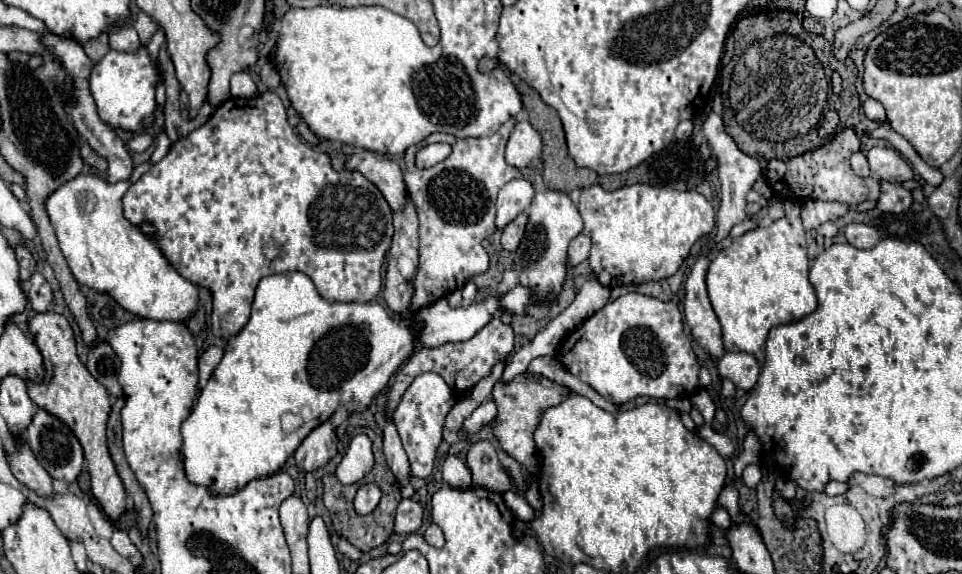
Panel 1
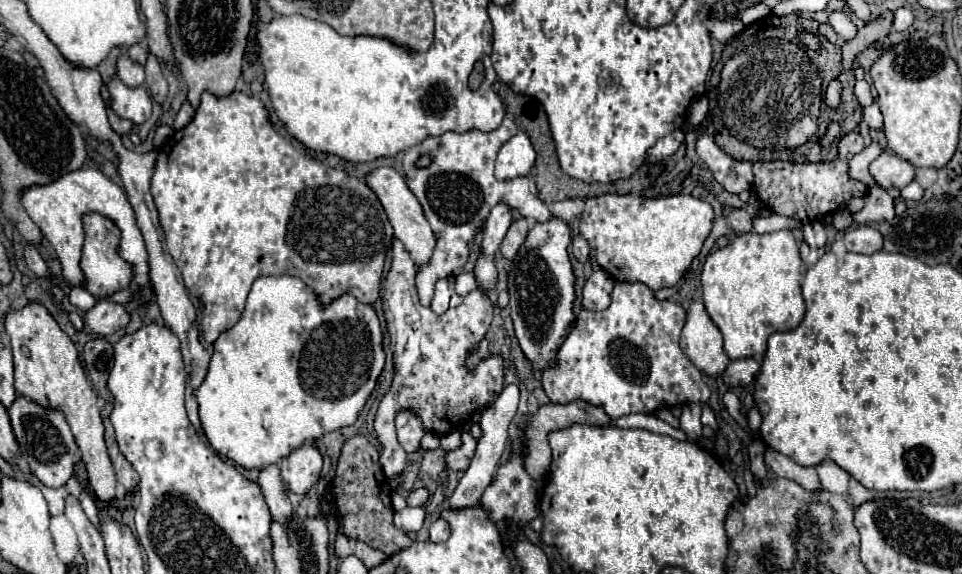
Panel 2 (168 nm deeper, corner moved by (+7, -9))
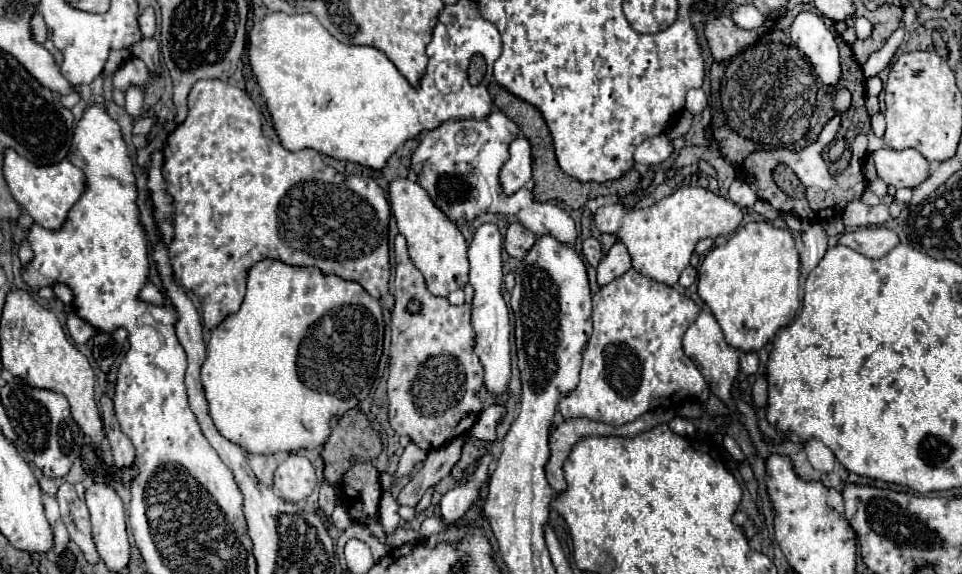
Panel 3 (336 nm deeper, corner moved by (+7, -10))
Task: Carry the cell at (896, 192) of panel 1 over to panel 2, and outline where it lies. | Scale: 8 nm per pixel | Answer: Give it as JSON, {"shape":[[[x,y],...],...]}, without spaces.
{"shape":[[[871,186],[865,194],[865,206],[863,210],[853,214],[853,220],[857,224],[867,224],[867,222],[883,222],[883,220],[893,220],[895,218],[895,202],[883,190],[881,186]]]}

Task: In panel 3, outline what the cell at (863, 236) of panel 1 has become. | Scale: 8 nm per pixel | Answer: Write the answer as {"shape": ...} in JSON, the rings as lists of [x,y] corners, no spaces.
{"shape":[[[859,227],[853,231],[845,231],[839,235],[839,245],[847,245],[865,257],[881,259],[895,245],[899,245],[899,237],[895,231],[887,227]]]}

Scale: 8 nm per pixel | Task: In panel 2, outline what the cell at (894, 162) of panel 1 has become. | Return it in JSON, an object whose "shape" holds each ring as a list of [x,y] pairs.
{"shape":[[[881,152],[869,166],[871,176],[883,188],[905,188],[915,178],[915,168],[891,152]]]}

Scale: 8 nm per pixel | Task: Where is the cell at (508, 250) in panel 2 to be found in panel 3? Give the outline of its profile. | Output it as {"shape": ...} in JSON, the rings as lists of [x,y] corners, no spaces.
{"shape":[[[517,221],[517,223],[511,223],[507,227],[507,233],[505,233],[505,241],[503,243],[505,243],[505,251],[511,257],[523,259],[529,253],[529,249],[533,247],[533,243],[535,243],[535,235]]]}

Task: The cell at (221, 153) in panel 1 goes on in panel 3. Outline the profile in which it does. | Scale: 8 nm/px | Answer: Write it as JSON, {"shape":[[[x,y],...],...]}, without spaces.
{"shape":[[[201,79],[197,81],[187,97],[187,119],[183,123],[179,123],[167,137],[165,143],[165,165],[163,165],[163,173],[165,179],[169,183],[169,193],[175,199],[175,237],[169,245],[169,259],[171,259],[171,267],[175,273],[175,279],[185,287],[191,289],[203,303],[203,323],[207,329],[217,327],[217,323],[221,323],[221,319],[225,319],[225,315],[231,315],[233,311],[237,311],[237,307],[243,301],[245,295],[245,275],[249,271],[249,267],[253,267],[253,263],[267,259],[267,257],[275,257],[281,259],[289,265],[317,265],[321,271],[325,273],[337,273],[343,279],[355,279],[359,281],[373,297],[381,297],[387,293],[387,285],[389,285],[389,277],[391,277],[391,269],[389,269],[389,243],[387,243],[387,223],[389,223],[389,203],[387,197],[383,195],[381,187],[367,177],[359,177],[359,175],[343,175],[337,169],[333,169],[331,165],[327,165],[321,159],[321,153],[313,151],[313,149],[303,149],[297,153],[291,153],[287,149],[281,147],[281,143],[271,141],[263,135],[261,131],[261,111],[257,109],[257,105],[251,101],[251,97],[239,89],[239,87],[231,87],[225,81],[219,79]]]}

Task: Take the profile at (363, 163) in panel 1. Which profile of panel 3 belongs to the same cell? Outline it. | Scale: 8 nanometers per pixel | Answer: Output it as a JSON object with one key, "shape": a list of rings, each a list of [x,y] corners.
{"shape":[[[395,179],[389,185],[391,209],[397,219],[399,233],[405,235],[409,245],[409,257],[423,273],[427,289],[433,295],[447,297],[451,291],[465,287],[469,277],[469,261],[467,261],[467,241],[459,227],[433,203],[429,193],[409,179]]]}

